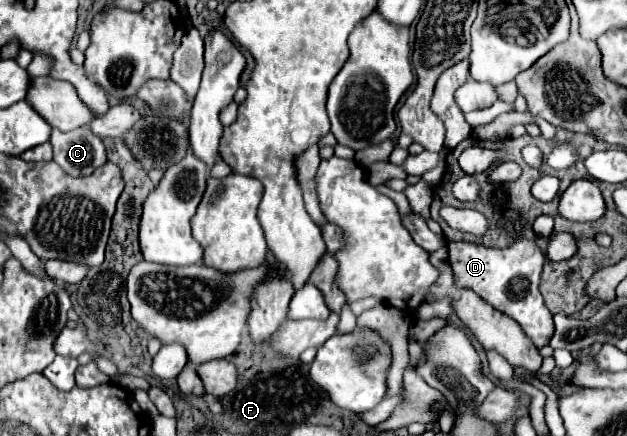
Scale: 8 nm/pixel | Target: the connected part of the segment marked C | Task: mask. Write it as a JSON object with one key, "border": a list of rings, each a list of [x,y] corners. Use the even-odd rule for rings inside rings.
{"border":[[[78,128],[72,132],[52,130],[50,144],[54,148],[54,162],[74,178],[90,176],[96,168],[106,164],[106,150],[100,138]]]}

